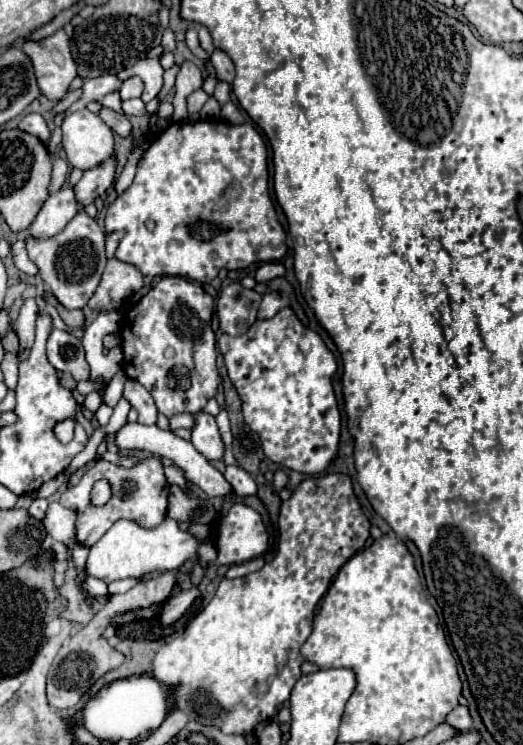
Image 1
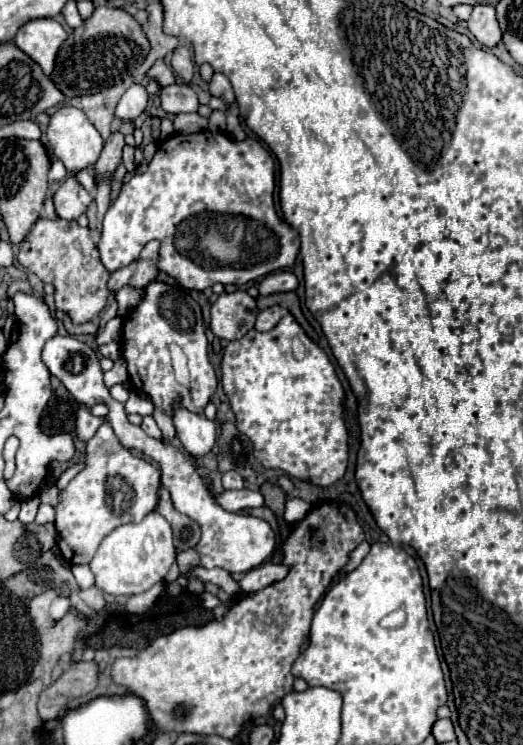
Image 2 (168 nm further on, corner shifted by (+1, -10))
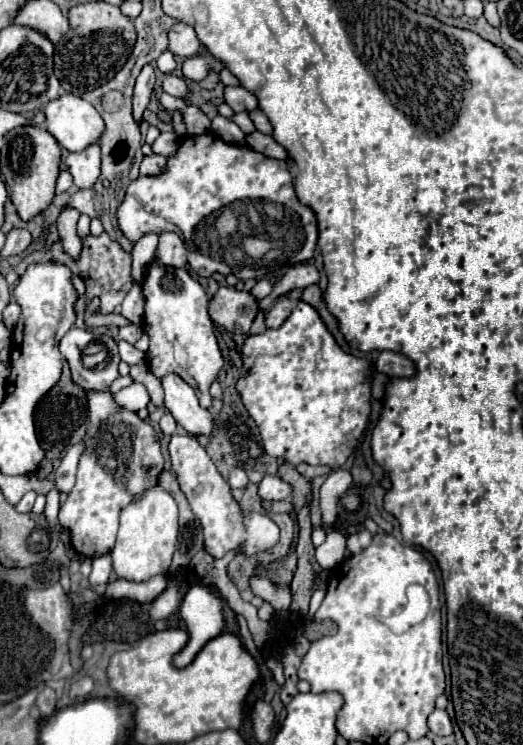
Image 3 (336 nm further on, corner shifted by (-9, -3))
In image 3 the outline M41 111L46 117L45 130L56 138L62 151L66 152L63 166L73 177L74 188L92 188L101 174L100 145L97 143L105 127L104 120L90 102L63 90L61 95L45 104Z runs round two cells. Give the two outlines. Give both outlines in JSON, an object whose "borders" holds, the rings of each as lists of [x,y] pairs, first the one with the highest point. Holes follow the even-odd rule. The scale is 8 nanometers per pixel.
{"borders":[[[[63,90],[41,111],[46,117],[45,130],[66,153],[80,152],[98,143],[105,127],[104,120],[90,102]]],[[[90,144],[80,152],[69,152],[63,156],[63,166],[73,177],[75,189],[92,188],[100,177],[100,145]]]]}

